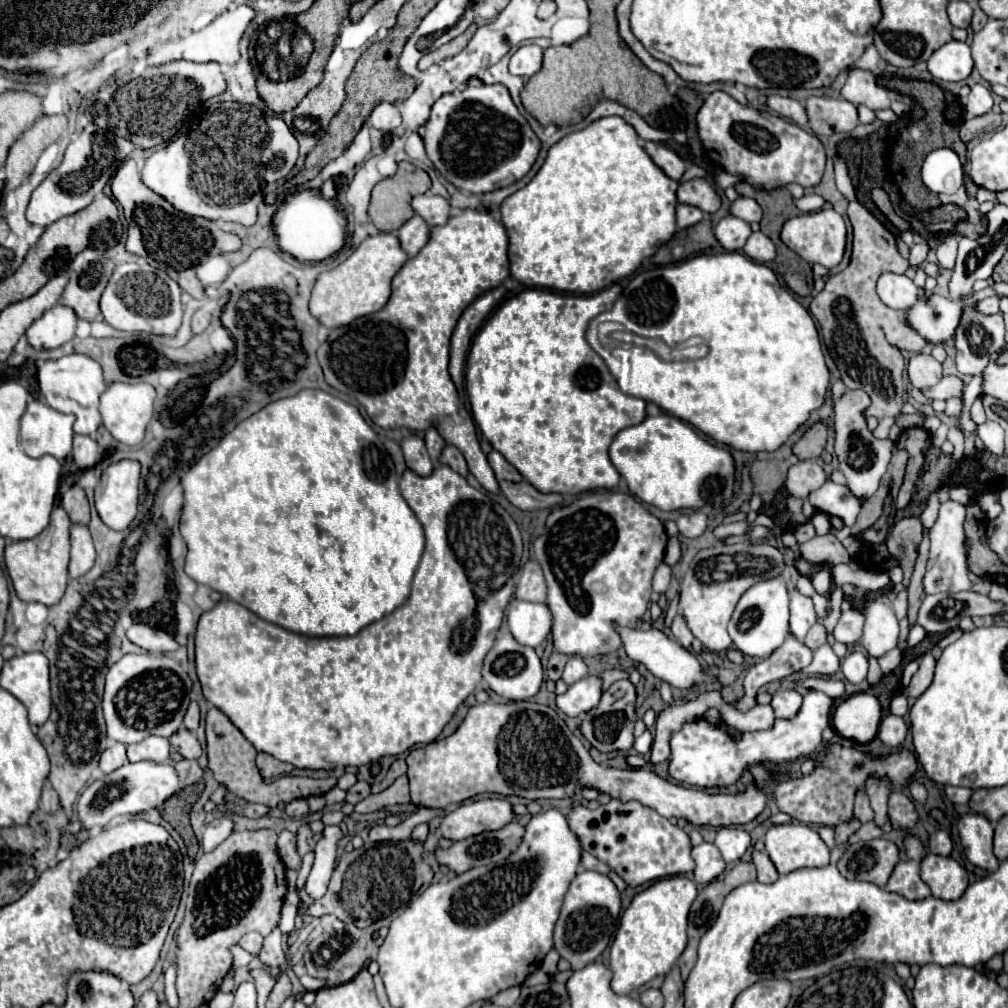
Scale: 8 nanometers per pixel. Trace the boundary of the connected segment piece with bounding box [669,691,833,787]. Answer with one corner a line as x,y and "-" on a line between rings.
807,691
807,695
803,697
803,705
793,719
777,719
773,729
743,733
741,739
733,739
729,733
707,723
705,719
697,719
689,725
683,725
683,729
673,735
669,775
675,781
689,783
695,787
725,787
739,781
747,765
763,761
783,763
805,759
823,743
821,733
829,725
831,707
831,697
827,697
821,691

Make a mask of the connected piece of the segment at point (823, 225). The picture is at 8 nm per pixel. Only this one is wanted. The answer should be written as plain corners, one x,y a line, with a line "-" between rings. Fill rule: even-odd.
821,209
821,211
815,211
815,213
803,213
799,217
789,219
783,225
781,239
791,251
795,251
807,263
819,263
819,265
831,269
831,267
839,265
841,259
843,259
843,251
845,251
845,221
833,209

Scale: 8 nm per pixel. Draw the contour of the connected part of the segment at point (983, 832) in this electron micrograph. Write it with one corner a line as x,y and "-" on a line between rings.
967,813
959,819
957,827
967,859
975,867
993,873
999,867
999,863
993,855
993,827
987,821
987,817
979,813

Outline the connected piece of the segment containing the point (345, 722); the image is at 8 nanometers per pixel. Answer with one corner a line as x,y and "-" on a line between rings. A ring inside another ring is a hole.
437,465
433,469
433,473
427,475
427,477
419,477
419,475
415,475
413,471
407,469
401,477
399,489
401,489
403,499
413,509
413,513
417,515
419,523
425,529
425,551
423,551
421,563
415,571
409,599
401,607
397,607
393,613
389,613
383,619
363,627
357,635
351,635
351,637
307,637
307,635
299,635
299,633
287,631
279,625
273,625
269,621
263,621
253,611
249,611
247,607
243,607
243,605
239,605
231,599
221,599
211,611
201,615
199,625
197,625
197,633
195,633
195,661
197,661
197,677
201,681
203,697
211,705
221,709
229,717
229,721
245,735
245,739
257,751
265,751
265,753
277,757
279,761
291,763
293,767
299,767
299,769
331,771
335,767
347,767
347,765
361,767
361,765
377,761
385,755
399,755
413,745
419,745
419,743
427,745
427,743
435,741
437,735
443,731
445,723
457,711
457,707
465,701
467,695
473,693
477,683
481,683
483,659
485,659
487,651
491,649
491,645
495,641
495,633
499,631
503,611
505,611
505,607
507,607
507,603
513,595
513,589
515,589
515,577
519,573
519,561
521,561
521,555
523,555
521,533
519,533
515,521
511,519
511,515
497,501
493,501
487,493
481,493
481,491
473,489
465,481
465,477
451,471
451,467
447,467
447,465

